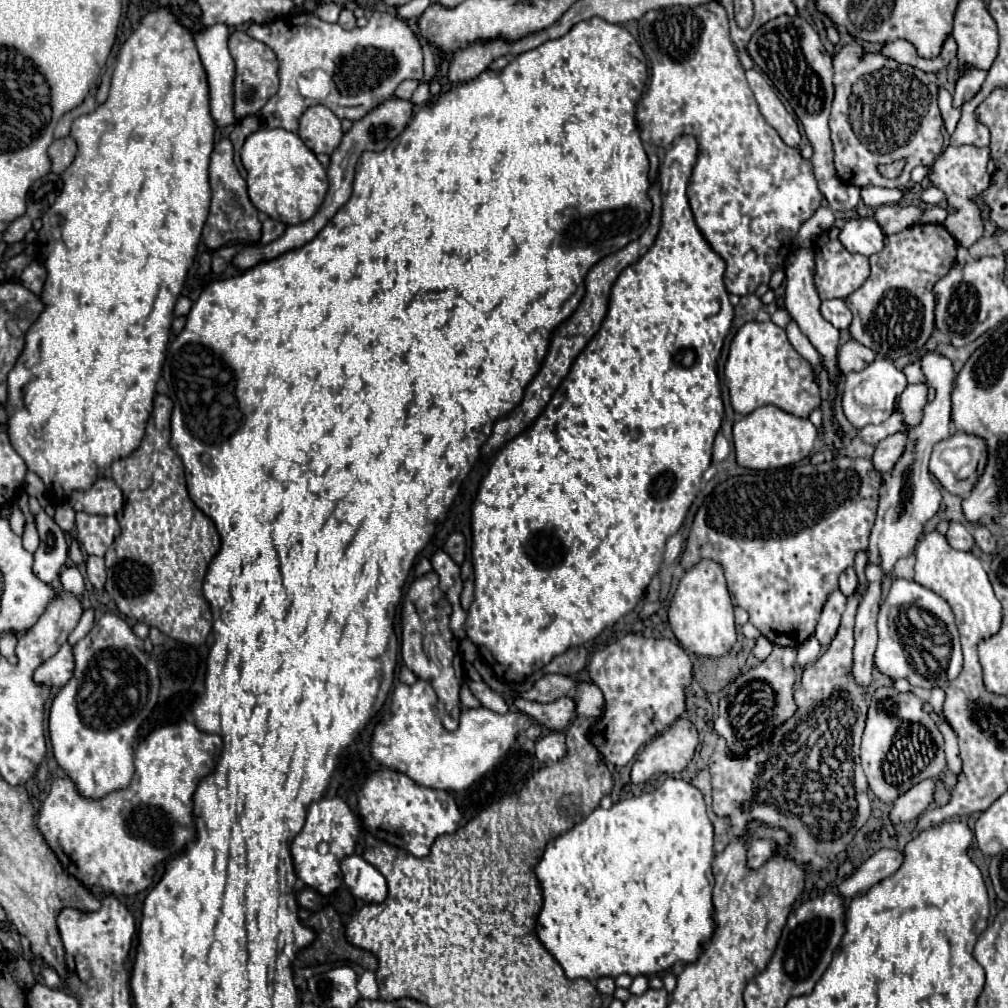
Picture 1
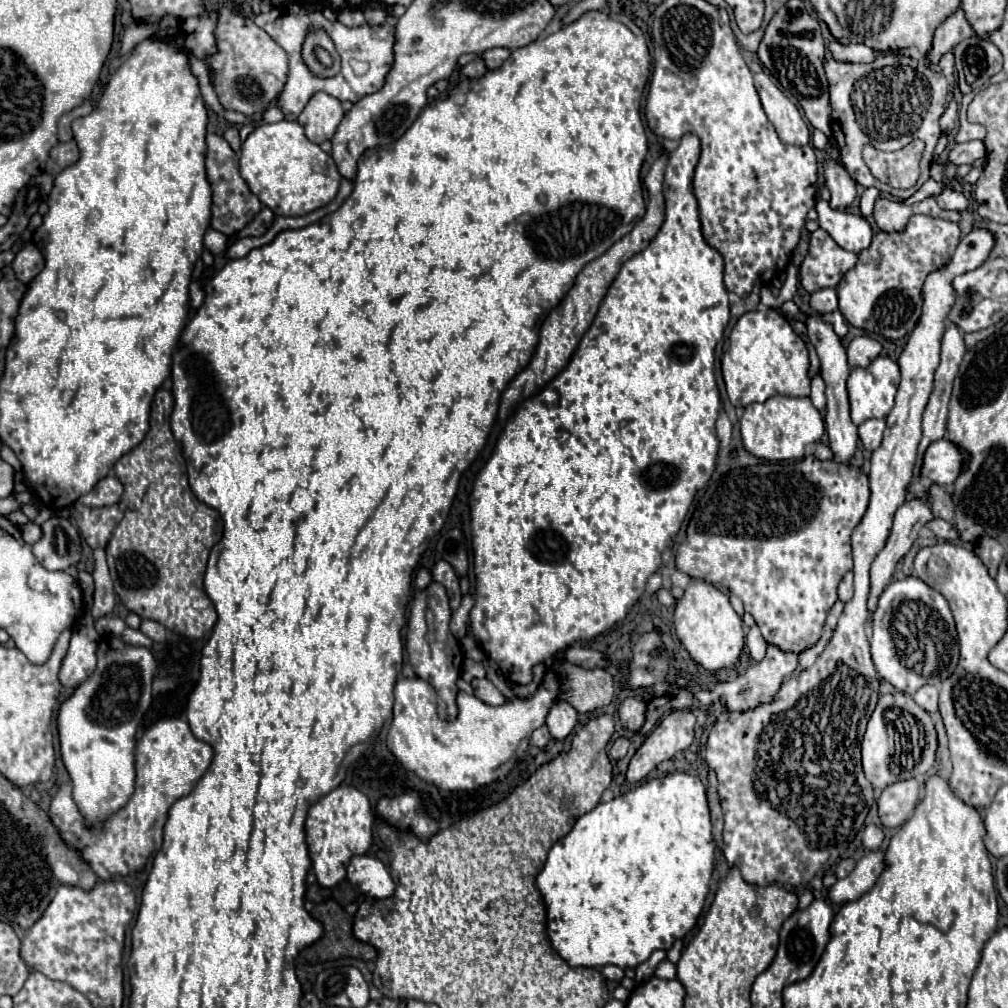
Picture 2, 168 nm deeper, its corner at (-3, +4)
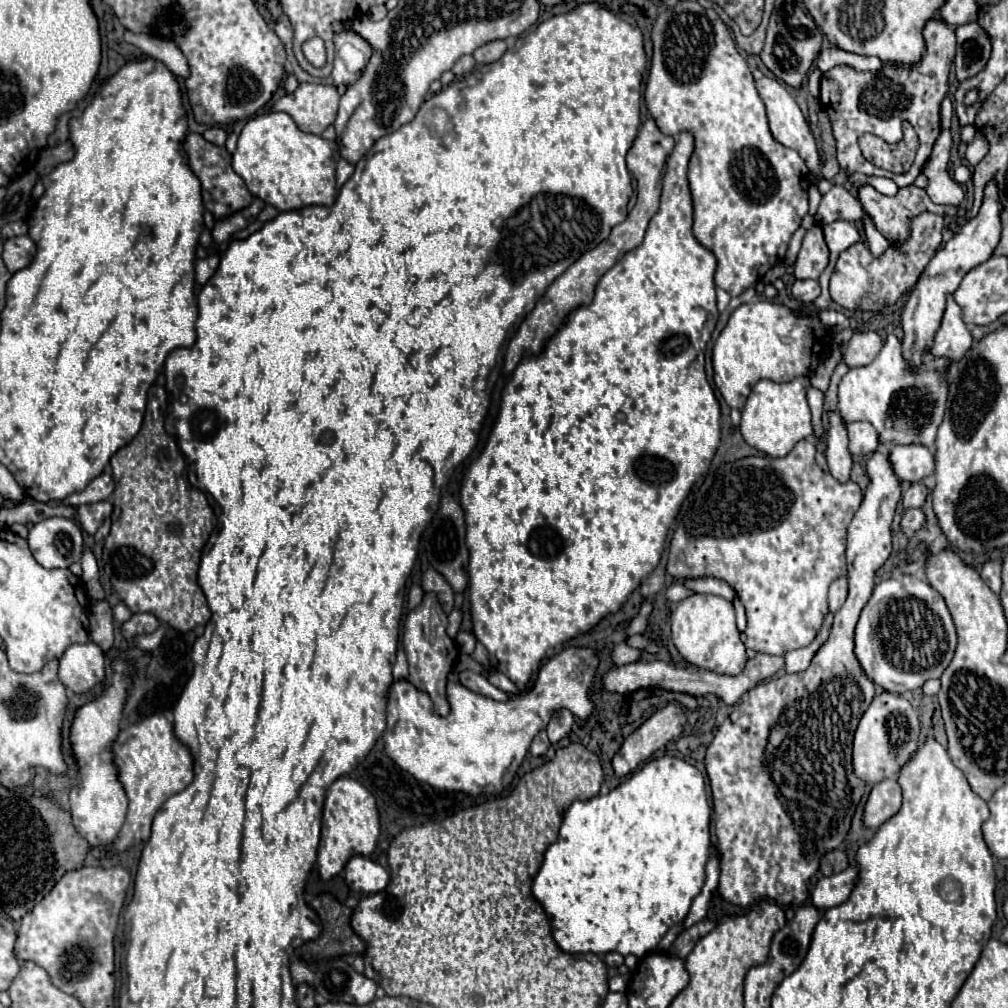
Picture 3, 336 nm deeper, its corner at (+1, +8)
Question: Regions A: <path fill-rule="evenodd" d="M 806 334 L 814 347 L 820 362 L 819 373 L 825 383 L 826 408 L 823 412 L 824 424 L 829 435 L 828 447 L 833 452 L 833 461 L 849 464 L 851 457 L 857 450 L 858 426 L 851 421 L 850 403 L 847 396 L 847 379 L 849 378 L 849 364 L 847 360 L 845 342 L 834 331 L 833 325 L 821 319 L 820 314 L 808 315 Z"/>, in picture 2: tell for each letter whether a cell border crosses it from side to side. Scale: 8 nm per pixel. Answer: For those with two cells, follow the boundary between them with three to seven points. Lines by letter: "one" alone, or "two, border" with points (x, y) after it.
A: one

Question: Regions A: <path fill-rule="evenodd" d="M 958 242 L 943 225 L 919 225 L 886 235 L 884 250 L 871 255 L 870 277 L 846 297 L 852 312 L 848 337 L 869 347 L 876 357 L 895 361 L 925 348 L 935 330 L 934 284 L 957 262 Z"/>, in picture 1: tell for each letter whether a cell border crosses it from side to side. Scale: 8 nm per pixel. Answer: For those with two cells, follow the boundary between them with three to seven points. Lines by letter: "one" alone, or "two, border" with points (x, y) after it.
A: one

